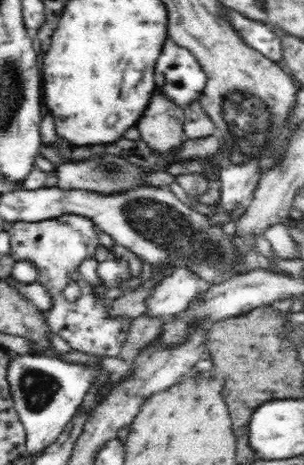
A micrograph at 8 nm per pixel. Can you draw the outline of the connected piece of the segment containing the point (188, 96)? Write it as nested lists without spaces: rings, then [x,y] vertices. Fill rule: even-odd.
[[[170,35],[157,57],[153,76],[157,91],[182,108],[198,100],[207,84],[206,73],[195,54]]]

